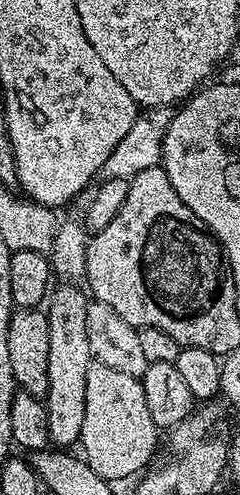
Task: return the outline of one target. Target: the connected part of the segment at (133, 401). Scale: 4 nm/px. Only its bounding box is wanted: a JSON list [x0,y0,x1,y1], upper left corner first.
[80,361,160,479]

